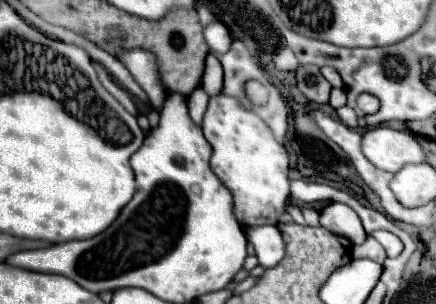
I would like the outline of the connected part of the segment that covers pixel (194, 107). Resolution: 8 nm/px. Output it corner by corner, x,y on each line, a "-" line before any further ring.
197,87
189,96
189,115
194,119
196,125
202,123
202,117
206,111
206,105
208,105
208,95
206,91
203,91
201,87

